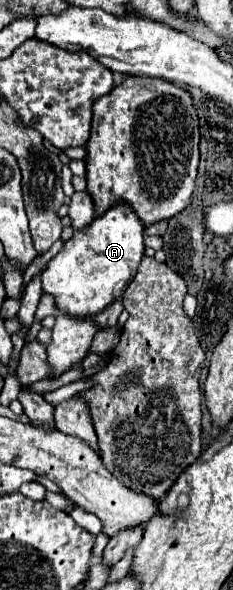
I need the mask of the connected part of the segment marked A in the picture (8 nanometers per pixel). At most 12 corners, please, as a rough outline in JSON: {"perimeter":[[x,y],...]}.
{"perimeter":[[126,203],[40,273],[68,317],[102,313],[132,281],[144,223]]}

